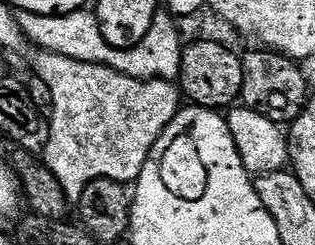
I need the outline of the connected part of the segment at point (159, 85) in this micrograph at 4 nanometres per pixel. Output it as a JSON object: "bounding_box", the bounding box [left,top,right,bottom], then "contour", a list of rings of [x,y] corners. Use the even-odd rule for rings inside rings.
{"bounding_box":[32,53,182,203],"contour":[[[37,53],[32,66],[35,77],[40,78],[50,88],[52,105],[48,124],[48,143],[42,151],[43,161],[54,172],[58,184],[62,184],[62,192],[69,203],[79,203],[82,188],[90,184],[90,180],[109,178],[125,184],[135,183],[142,172],[158,136],[174,120],[174,116],[182,108],[182,95],[175,81],[162,78],[135,78],[126,76],[109,66],[74,60],[70,56]]]}

